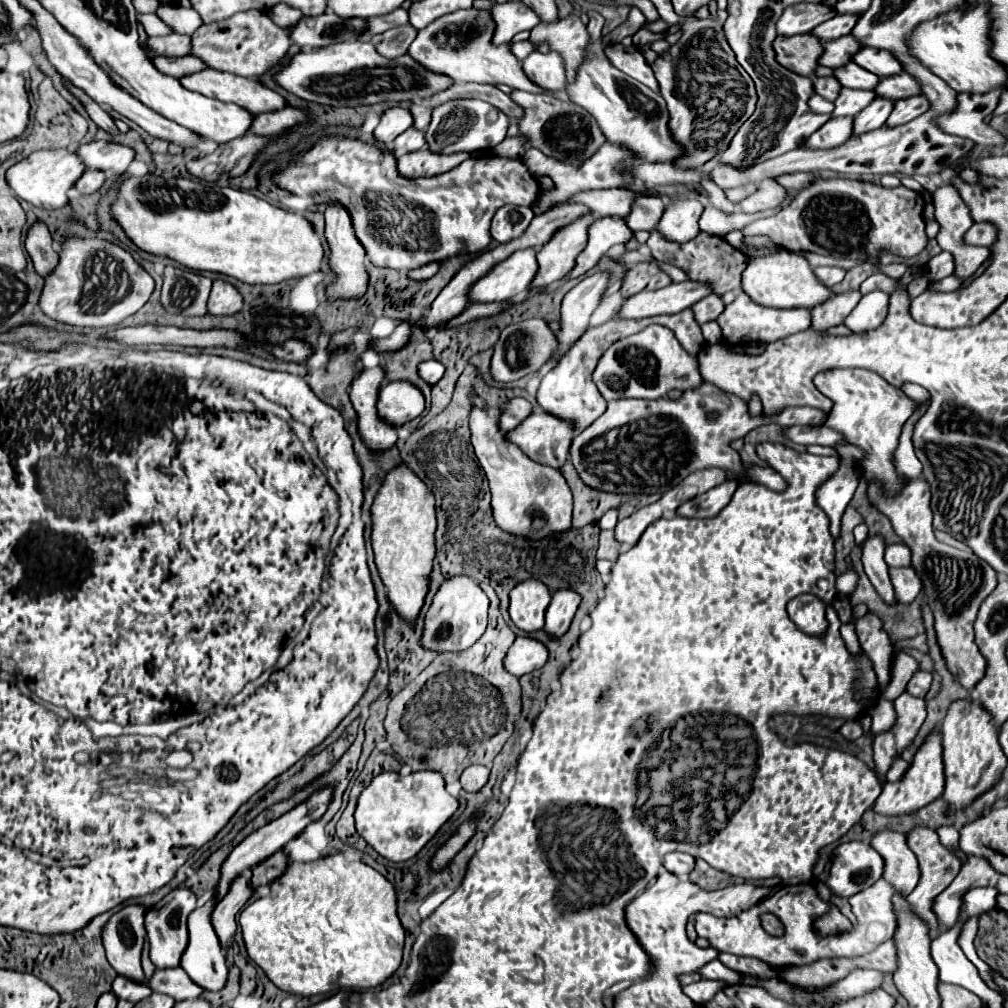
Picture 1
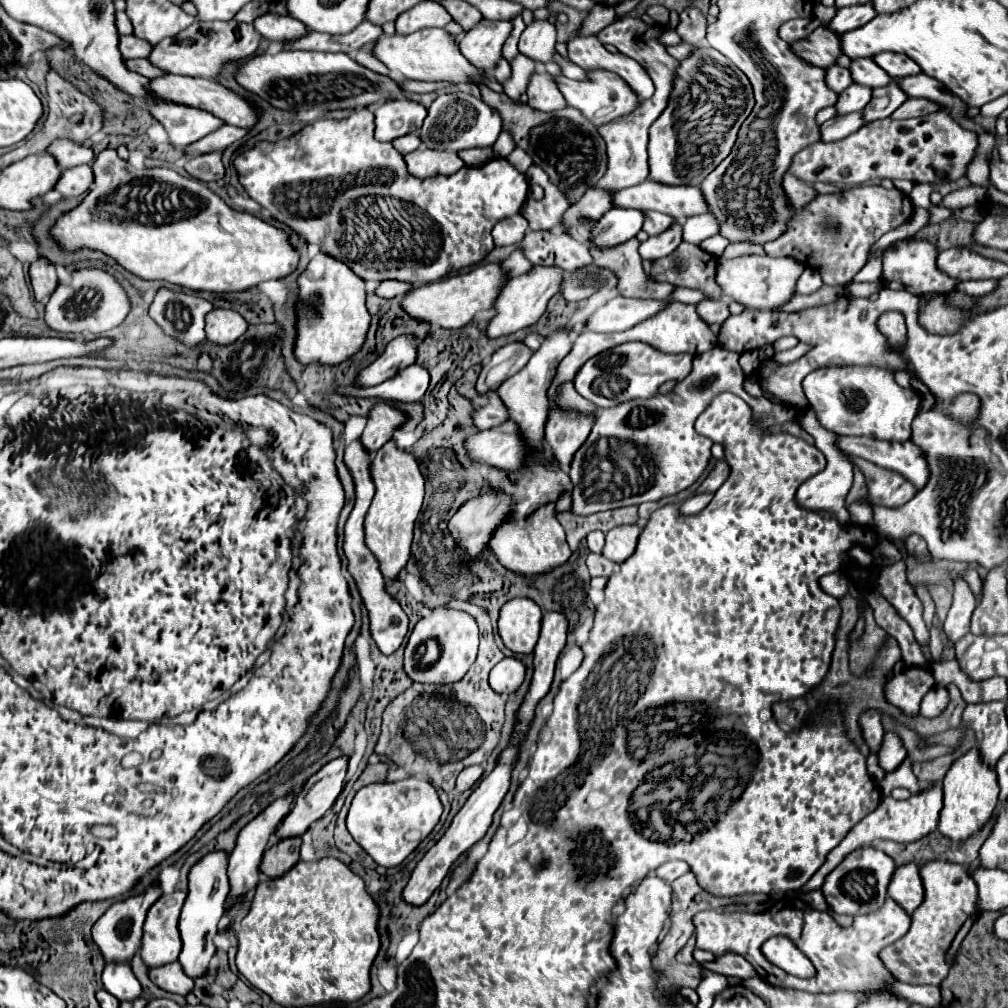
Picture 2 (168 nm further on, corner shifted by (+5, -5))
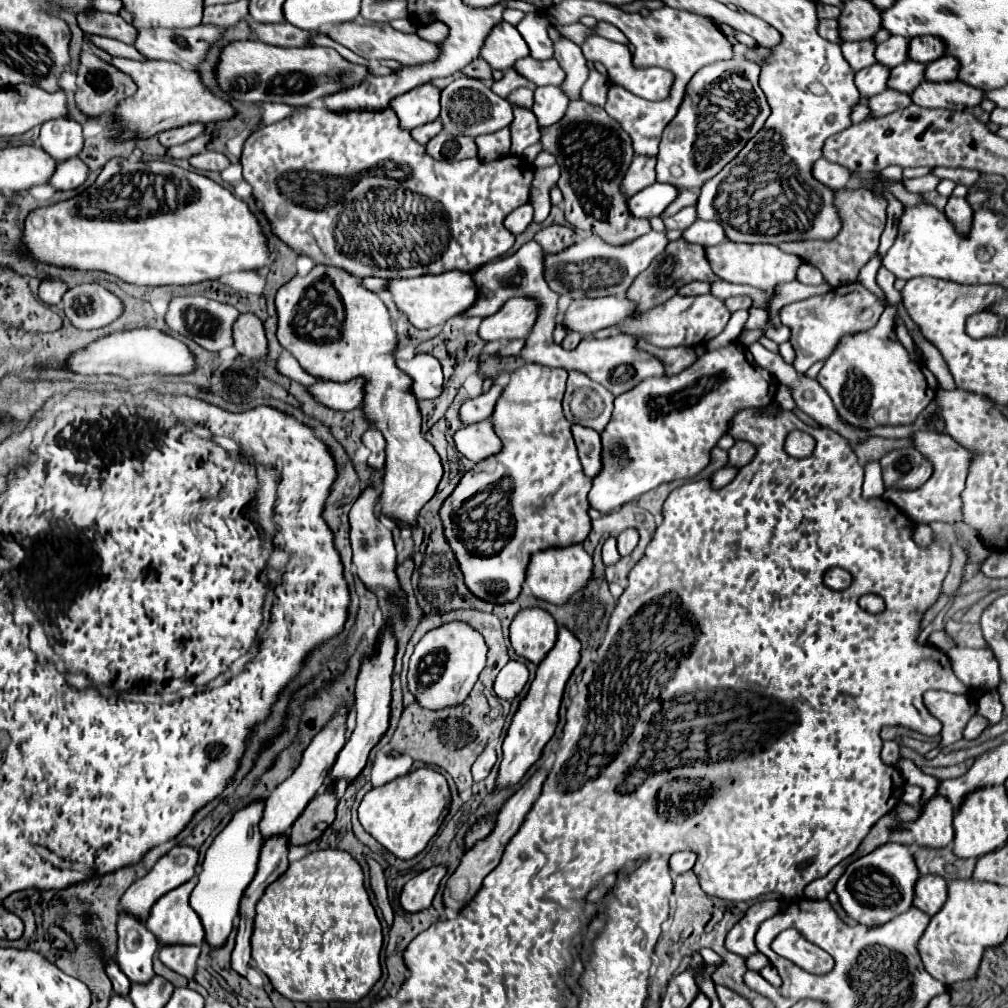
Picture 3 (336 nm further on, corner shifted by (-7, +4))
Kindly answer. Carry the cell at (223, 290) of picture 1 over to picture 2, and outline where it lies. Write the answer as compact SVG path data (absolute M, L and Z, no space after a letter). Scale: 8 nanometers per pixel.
M212 309L212 313L206 317L206 337L218 345L234 343L246 331L246 327L246 319L232 309Z

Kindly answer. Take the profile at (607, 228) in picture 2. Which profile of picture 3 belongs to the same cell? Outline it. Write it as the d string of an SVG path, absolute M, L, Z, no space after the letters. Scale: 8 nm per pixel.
M654 182L652 186L640 190L638 194L634 194L628 200L630 212L638 218L652 218L652 216L660 216L668 204L672 204L672 200L676 200L676 188L672 184L660 184Z

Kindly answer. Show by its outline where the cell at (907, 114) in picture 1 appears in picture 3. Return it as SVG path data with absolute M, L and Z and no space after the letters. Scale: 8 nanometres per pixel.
M924 80L912 92L914 104L924 108L944 108L944 110L968 110L972 106L978 106L982 98L984 92L980 92L980 88L972 88L962 80L952 80L948 84Z

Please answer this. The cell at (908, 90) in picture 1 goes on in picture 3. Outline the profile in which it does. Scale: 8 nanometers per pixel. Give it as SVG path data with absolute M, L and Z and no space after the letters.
M942 56L934 62L930 62L926 66L926 80L932 80L932 82L950 82L950 80L956 80L958 78L958 70L960 70L960 64L954 56Z

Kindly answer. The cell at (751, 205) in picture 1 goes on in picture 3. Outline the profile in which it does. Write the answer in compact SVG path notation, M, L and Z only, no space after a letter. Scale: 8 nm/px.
M820 158L814 164L812 174L814 174L816 180L820 180L822 184L826 184L832 190L846 188L850 184L850 178L852 178L852 172L848 172L848 168L844 168L840 164L832 164L832 162L824 160L824 158Z

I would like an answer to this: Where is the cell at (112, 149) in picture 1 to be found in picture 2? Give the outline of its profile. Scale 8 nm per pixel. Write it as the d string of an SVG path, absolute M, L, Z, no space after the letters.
M58 139L54 141L50 147L48 147L48 153L52 153L58 161L58 167L64 171L64 169L70 169L70 167L76 167L76 165L88 165L94 161L94 151L84 147L84 145L78 145L74 141L68 141L68 139Z

